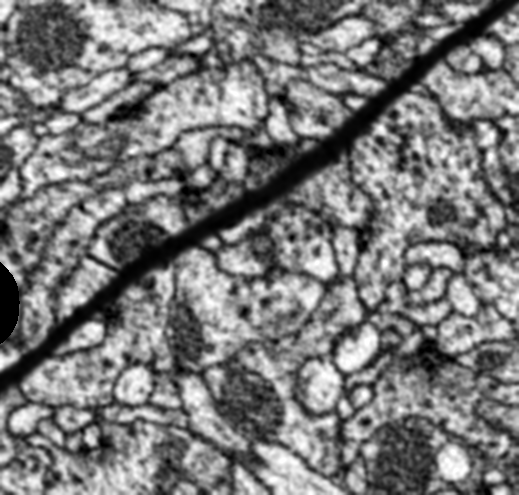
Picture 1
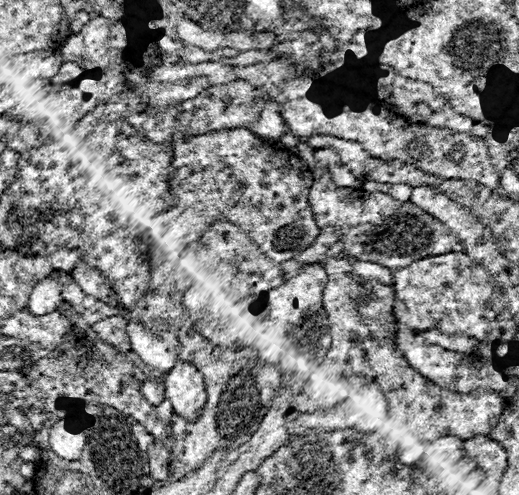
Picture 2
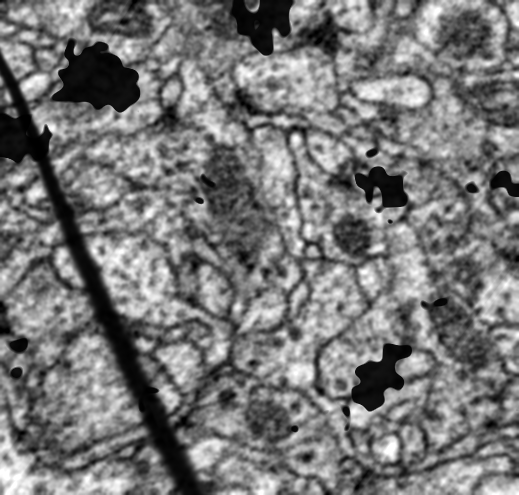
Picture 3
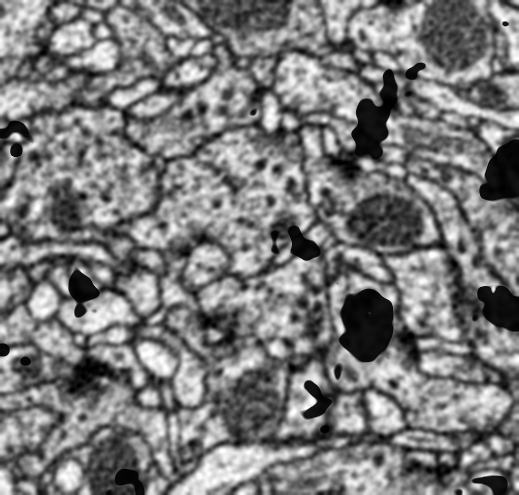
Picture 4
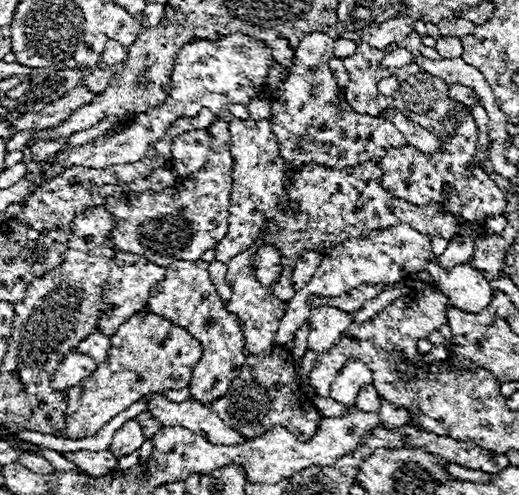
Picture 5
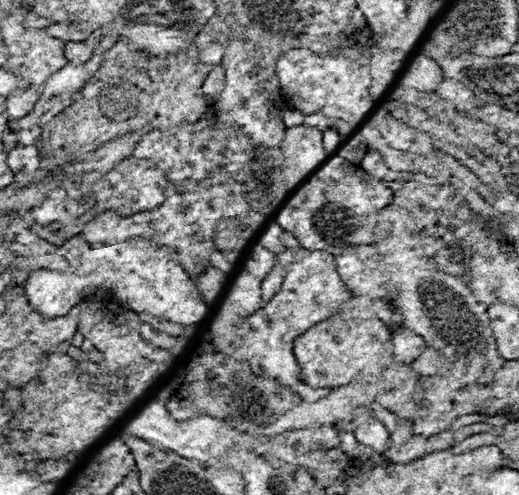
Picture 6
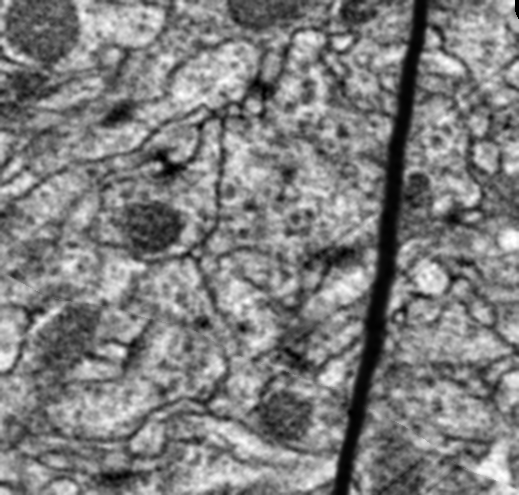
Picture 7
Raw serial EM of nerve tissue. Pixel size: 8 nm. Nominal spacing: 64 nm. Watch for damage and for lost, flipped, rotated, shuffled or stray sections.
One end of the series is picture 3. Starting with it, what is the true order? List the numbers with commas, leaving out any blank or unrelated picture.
3, 6, 5, 7, 4, 1, 2

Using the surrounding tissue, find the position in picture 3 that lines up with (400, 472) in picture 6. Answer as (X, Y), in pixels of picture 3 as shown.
(412, 482)

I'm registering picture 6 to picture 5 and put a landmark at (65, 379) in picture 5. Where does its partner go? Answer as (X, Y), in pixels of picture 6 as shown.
(436, 369)

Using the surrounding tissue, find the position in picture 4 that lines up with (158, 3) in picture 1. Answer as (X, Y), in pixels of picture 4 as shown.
(369, 8)

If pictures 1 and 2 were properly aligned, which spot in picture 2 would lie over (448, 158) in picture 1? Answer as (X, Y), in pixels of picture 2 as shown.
(49, 160)

